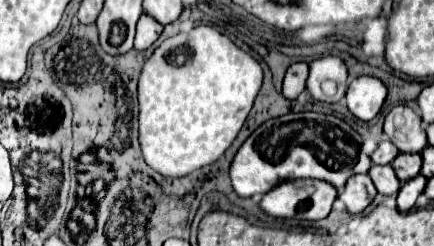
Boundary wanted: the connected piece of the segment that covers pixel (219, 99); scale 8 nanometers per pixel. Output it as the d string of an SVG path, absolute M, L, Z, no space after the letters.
M196 26L188 34L166 38L146 60L138 82L140 146L146 164L162 176L178 178L216 162L238 136L262 88L262 80L264 72L258 60L240 50L232 40L212 26Z

